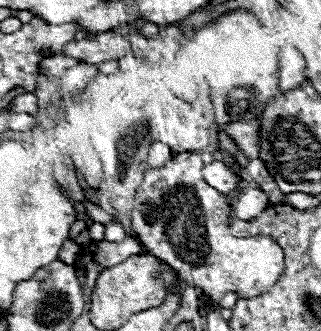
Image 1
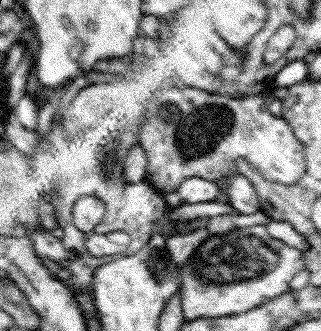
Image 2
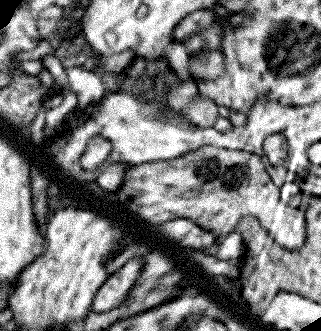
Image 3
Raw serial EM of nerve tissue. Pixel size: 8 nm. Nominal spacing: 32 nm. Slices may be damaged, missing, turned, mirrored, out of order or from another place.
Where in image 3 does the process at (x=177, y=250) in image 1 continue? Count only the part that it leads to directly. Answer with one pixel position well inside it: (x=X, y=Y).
(x=227, y=187)

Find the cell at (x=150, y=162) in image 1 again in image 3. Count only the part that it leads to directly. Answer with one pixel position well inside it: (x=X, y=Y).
(x=111, y=178)

